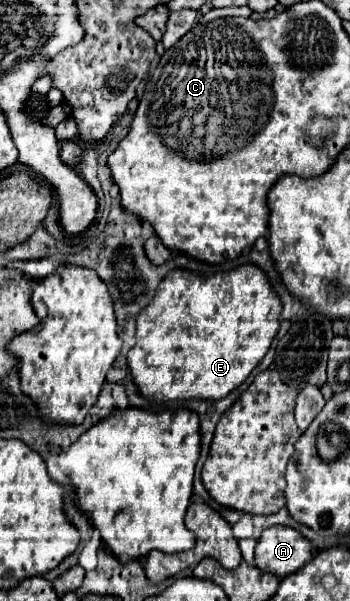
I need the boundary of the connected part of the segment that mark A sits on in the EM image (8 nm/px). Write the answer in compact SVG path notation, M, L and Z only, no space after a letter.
M270 526L262 532L256 544L254 564L276 576L288 576L302 568L312 558L310 540L290 526Z

